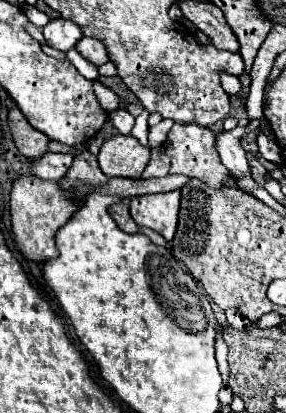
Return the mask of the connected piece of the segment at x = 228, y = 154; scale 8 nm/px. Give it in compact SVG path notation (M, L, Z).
M250 121L249 125L236 126L234 130L222 132L222 134L216 138L216 150L218 150L220 160L222 160L222 164L228 168L228 172L230 172L232 178L252 176L250 162L248 162L248 158L246 158L244 148L240 146L240 138L242 138L244 134L256 130L259 126L259 121Z

